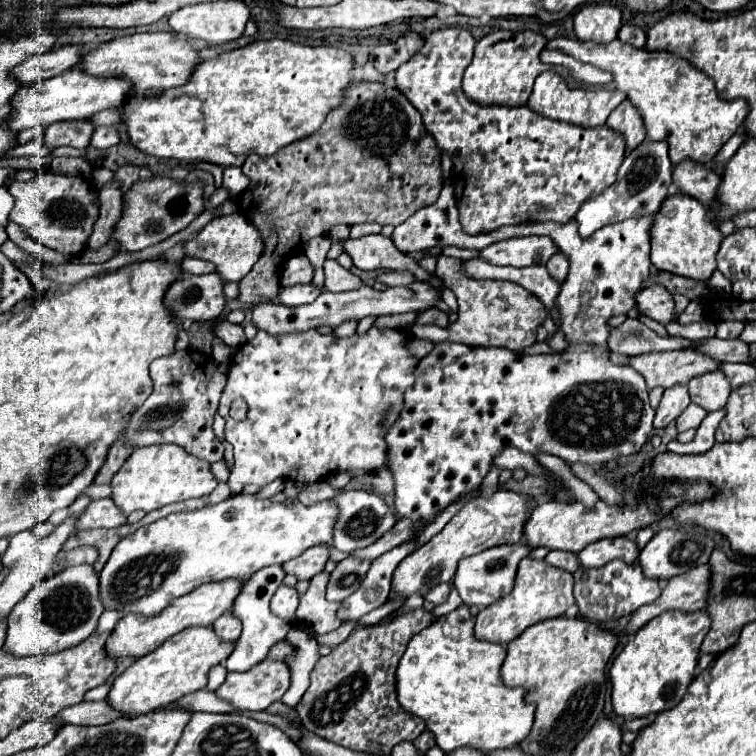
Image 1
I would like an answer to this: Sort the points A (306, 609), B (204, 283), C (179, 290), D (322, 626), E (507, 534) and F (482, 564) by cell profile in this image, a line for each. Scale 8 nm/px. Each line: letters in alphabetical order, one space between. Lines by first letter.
A D
B C
E
F

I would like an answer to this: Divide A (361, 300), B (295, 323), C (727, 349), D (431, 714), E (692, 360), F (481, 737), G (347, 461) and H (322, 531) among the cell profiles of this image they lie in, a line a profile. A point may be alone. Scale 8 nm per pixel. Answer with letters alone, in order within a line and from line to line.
A B
C
D F
E
G
H

